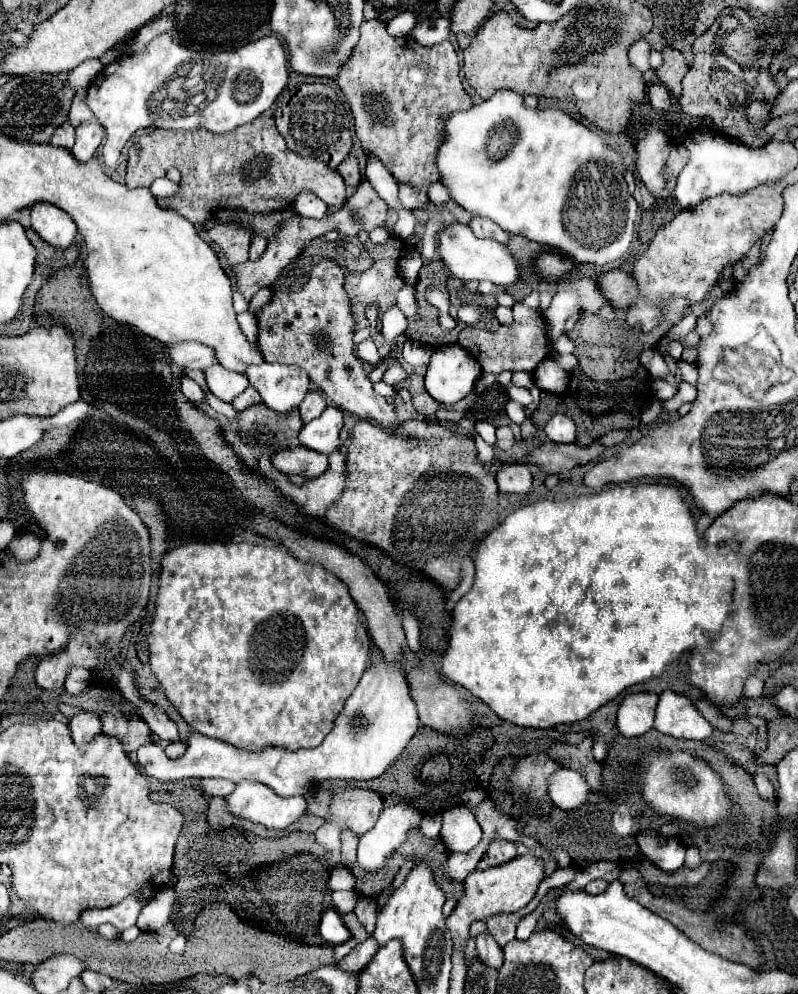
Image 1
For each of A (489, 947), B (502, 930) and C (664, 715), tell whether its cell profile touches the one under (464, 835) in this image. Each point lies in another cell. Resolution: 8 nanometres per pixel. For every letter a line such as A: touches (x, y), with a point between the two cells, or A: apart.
A: apart
B: apart
C: apart

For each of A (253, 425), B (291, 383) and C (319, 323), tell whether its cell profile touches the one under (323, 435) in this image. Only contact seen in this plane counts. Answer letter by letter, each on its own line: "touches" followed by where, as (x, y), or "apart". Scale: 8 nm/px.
A: touches (298, 434)
B: apart
C: touches (338, 407)

